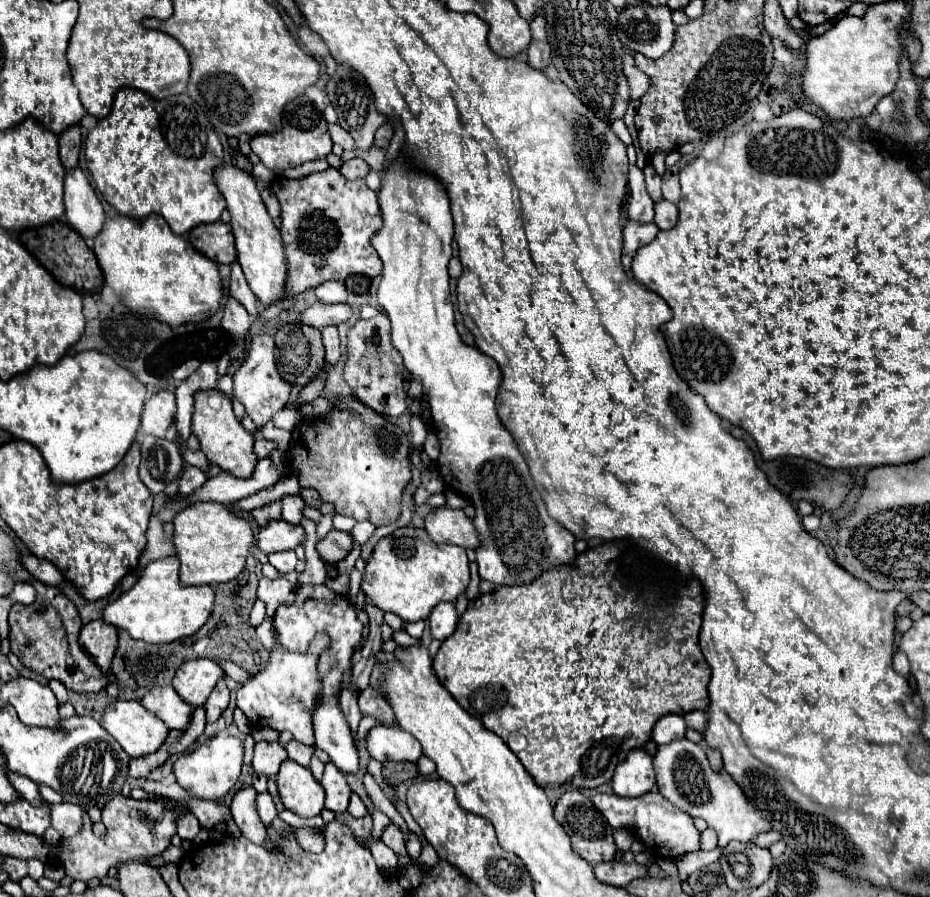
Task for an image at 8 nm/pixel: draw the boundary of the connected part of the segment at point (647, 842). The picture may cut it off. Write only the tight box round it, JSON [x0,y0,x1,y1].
[593,789,699,859]

